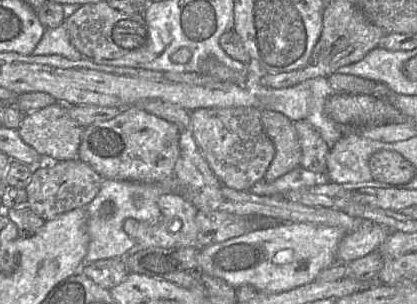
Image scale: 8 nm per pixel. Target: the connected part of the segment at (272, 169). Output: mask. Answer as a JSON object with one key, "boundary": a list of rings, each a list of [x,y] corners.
{"boundary":[[[263,110],[261,123],[265,133],[272,141],[275,148],[274,158],[265,174],[265,180],[273,182],[293,169],[301,166],[301,145],[294,123],[280,112]]]}

